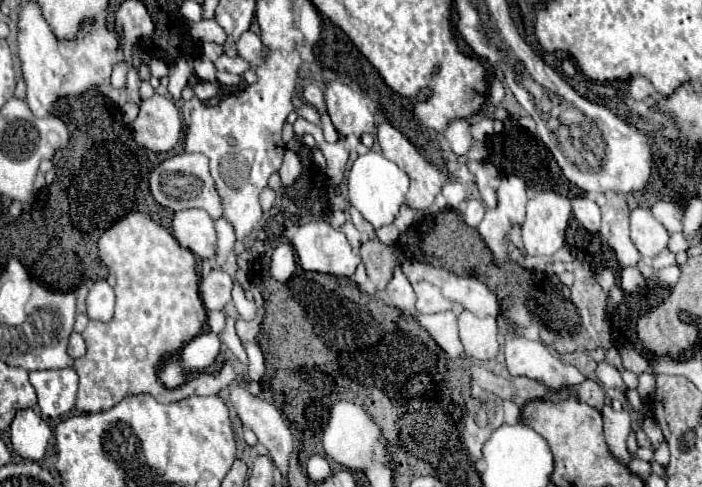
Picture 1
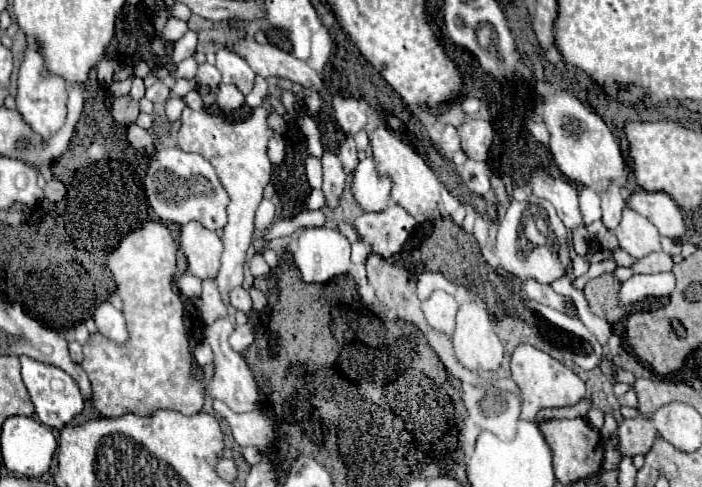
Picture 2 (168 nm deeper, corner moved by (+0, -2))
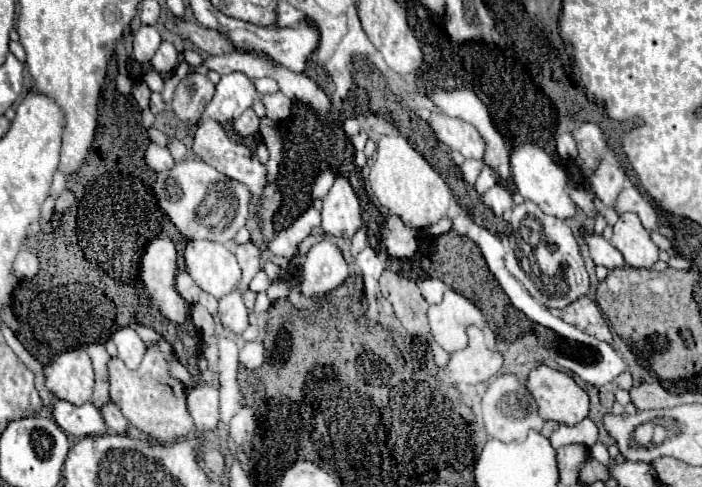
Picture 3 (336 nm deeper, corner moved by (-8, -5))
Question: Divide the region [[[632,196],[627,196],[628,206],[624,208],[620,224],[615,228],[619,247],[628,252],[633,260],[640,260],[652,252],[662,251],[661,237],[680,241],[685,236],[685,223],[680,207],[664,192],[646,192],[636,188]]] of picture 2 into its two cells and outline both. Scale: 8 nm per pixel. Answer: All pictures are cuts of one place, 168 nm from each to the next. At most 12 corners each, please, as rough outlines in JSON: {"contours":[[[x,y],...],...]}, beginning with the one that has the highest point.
{"contours":[[[636,190],[628,206],[661,237],[680,241],[681,208],[664,192]],[[632,207],[614,233],[633,260],[663,250],[658,228]]]}

